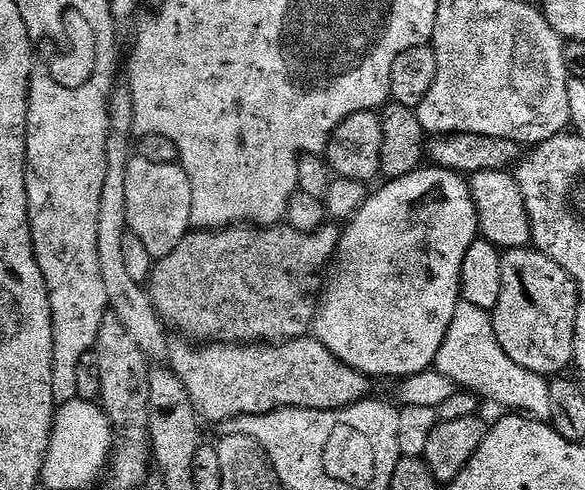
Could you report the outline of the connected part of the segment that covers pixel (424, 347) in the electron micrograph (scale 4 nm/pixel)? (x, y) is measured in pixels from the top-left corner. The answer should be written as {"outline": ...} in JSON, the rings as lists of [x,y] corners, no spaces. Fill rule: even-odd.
{"outline":[[[420,167],[414,173],[405,175],[396,181],[387,181],[379,190],[372,192],[358,213],[346,222],[342,230],[339,247],[335,250],[335,256],[329,266],[329,272],[325,277],[325,288],[319,295],[319,308],[315,314],[313,336],[321,342],[333,356],[341,359],[349,367],[353,367],[358,373],[366,373],[368,378],[395,377],[402,379],[412,377],[414,373],[428,372],[434,366],[437,351],[441,351],[441,343],[449,331],[449,323],[453,323],[453,315],[457,311],[459,302],[459,276],[461,275],[461,263],[465,259],[465,251],[477,239],[479,233],[479,216],[475,210],[475,204],[471,198],[470,184],[460,174],[448,169],[436,169],[434,167]]]}

